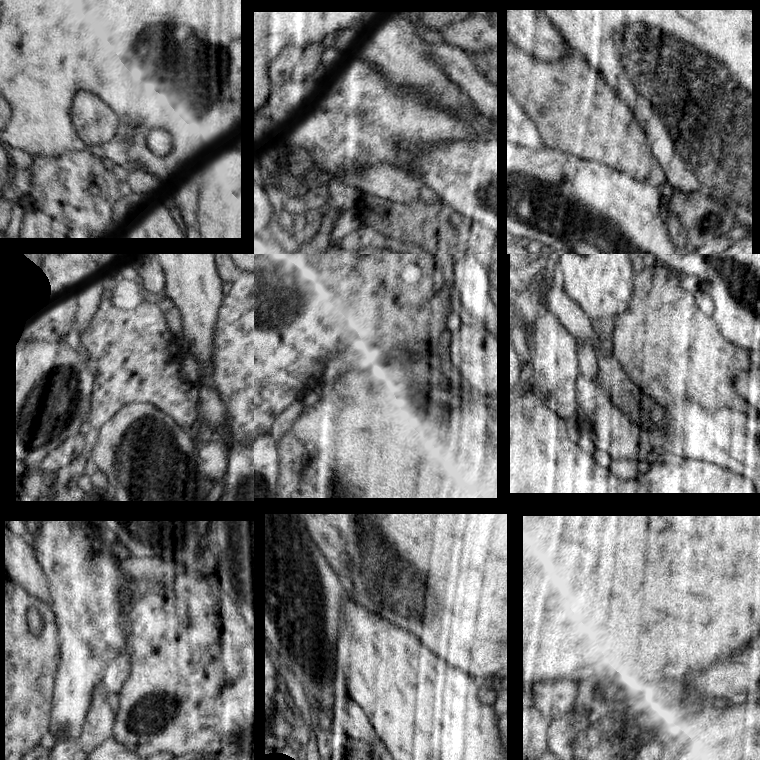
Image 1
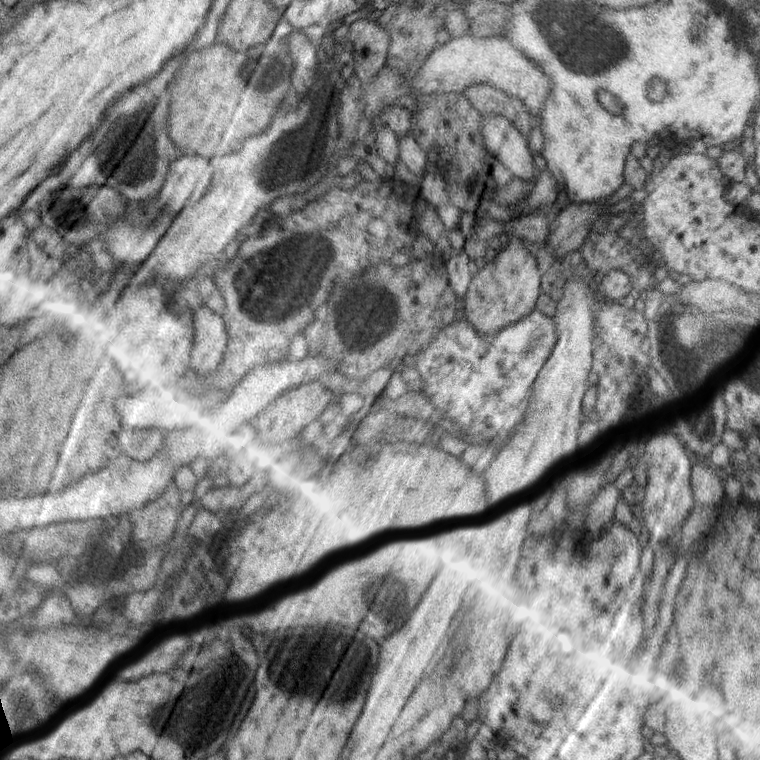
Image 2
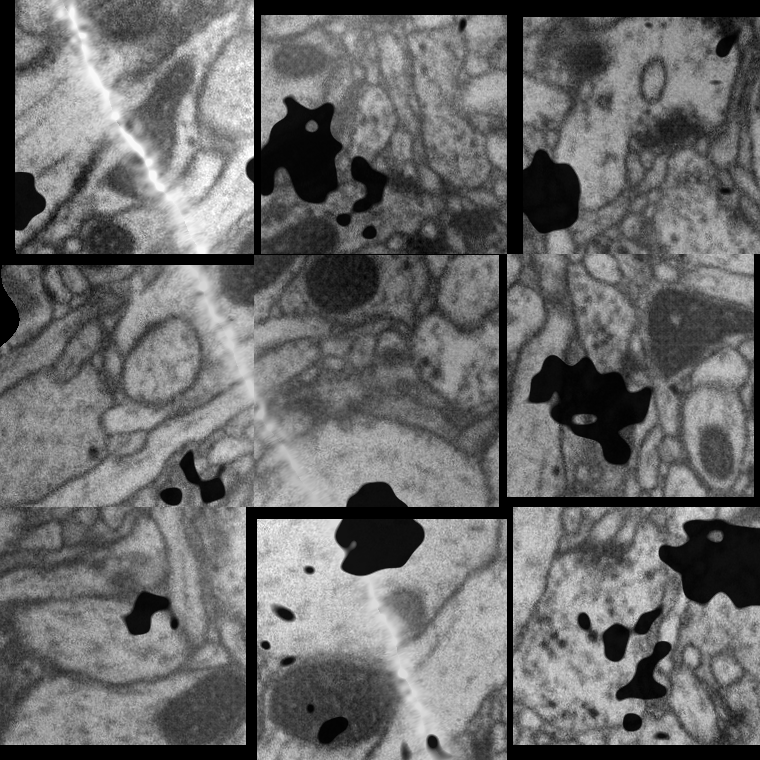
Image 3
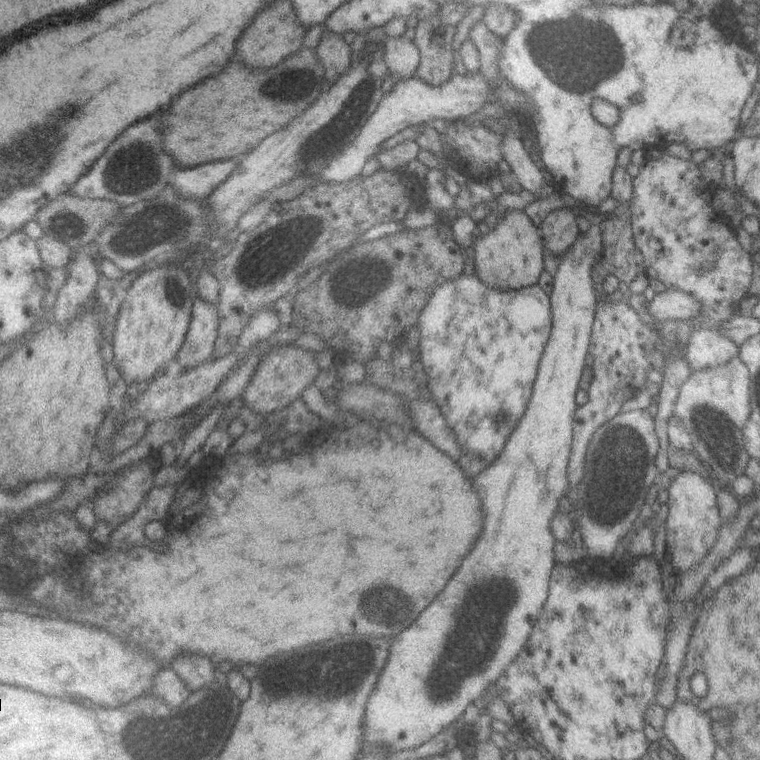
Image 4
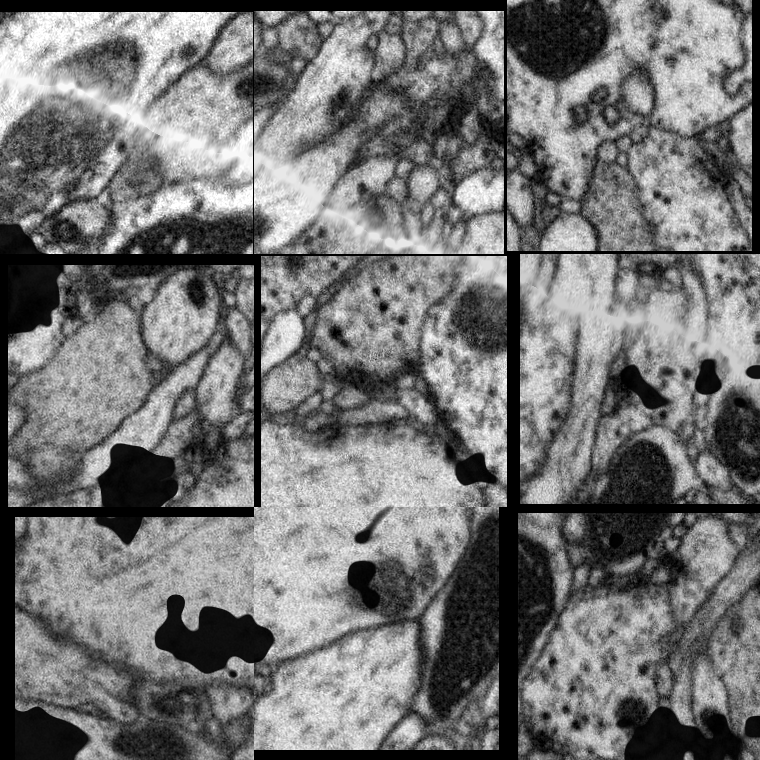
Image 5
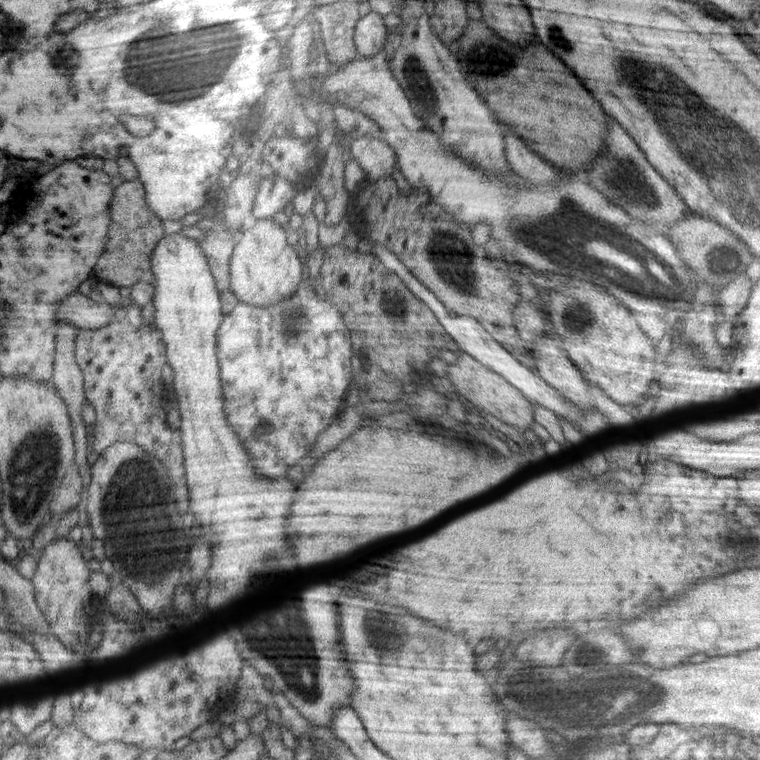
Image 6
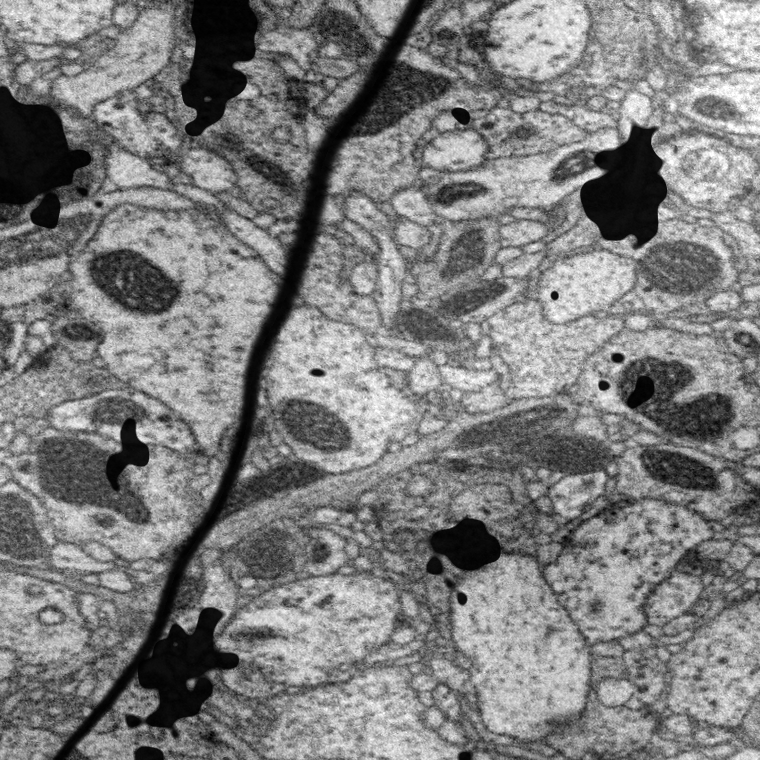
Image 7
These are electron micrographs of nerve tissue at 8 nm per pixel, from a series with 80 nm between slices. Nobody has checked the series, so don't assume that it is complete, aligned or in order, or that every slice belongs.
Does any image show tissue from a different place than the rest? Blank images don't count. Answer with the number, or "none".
7

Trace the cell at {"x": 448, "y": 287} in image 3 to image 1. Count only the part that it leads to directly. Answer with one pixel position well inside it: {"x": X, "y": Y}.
{"x": 232, "y": 221}

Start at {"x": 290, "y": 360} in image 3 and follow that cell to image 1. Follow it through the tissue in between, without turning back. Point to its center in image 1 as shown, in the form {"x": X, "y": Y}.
{"x": 478, "y": 358}

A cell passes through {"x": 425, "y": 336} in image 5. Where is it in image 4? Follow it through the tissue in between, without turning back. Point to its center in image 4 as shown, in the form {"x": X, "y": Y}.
{"x": 488, "y": 353}

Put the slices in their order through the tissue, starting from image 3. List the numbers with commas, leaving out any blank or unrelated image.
3, 2, 4, 6, 5, 1

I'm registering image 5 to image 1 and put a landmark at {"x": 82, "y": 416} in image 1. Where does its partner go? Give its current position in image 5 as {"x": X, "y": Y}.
{"x": 706, "y": 442}

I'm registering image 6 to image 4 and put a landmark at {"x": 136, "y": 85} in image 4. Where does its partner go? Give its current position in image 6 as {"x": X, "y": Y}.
{"x": 612, "y": 63}

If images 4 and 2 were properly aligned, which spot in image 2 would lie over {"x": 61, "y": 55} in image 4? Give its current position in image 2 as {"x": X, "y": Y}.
{"x": 73, "y": 15}

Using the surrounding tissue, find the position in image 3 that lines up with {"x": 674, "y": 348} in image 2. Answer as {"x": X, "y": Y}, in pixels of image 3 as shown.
{"x": 665, "y": 333}

